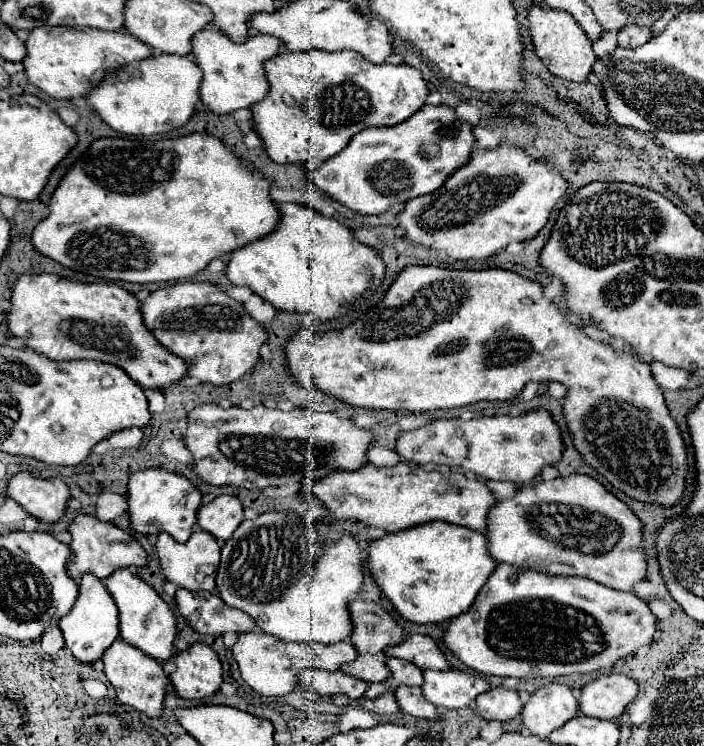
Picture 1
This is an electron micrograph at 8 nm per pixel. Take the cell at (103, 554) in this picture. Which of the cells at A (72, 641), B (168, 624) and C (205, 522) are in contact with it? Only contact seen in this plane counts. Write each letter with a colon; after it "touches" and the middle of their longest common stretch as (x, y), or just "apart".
A: touches (91, 574)
B: touches (114, 570)
C: apart

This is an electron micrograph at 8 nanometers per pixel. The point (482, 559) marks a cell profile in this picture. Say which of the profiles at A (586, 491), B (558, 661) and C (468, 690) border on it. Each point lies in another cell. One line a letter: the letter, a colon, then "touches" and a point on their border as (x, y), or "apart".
A: touches (487, 549)
B: touches (475, 597)
C: apart

